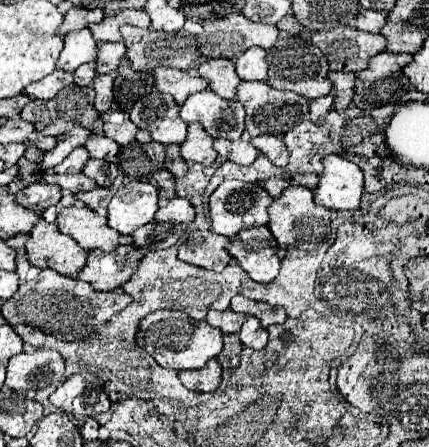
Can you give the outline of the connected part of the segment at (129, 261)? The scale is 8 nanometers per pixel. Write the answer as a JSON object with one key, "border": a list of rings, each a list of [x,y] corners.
{"border":[[[132,244],[118,246],[116,250],[112,250],[108,254],[94,250],[88,254],[86,266],[74,278],[92,284],[94,290],[98,290],[98,292],[116,290],[126,280],[130,280],[130,274],[134,274],[142,254],[144,252]]]}

